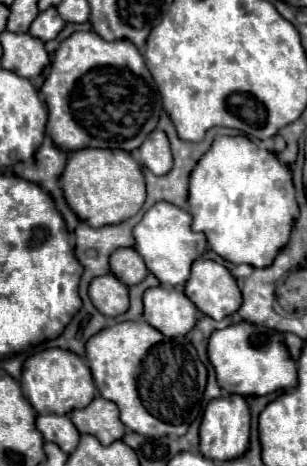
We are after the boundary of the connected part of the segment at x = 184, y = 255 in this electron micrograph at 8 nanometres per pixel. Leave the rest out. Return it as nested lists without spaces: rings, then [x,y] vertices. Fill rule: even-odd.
[[[156,202],[142,220],[134,226],[134,250],[144,258],[148,270],[160,280],[162,286],[180,286],[190,276],[190,266],[206,252],[206,236],[192,232],[190,228],[192,216],[170,204],[170,202]]]

